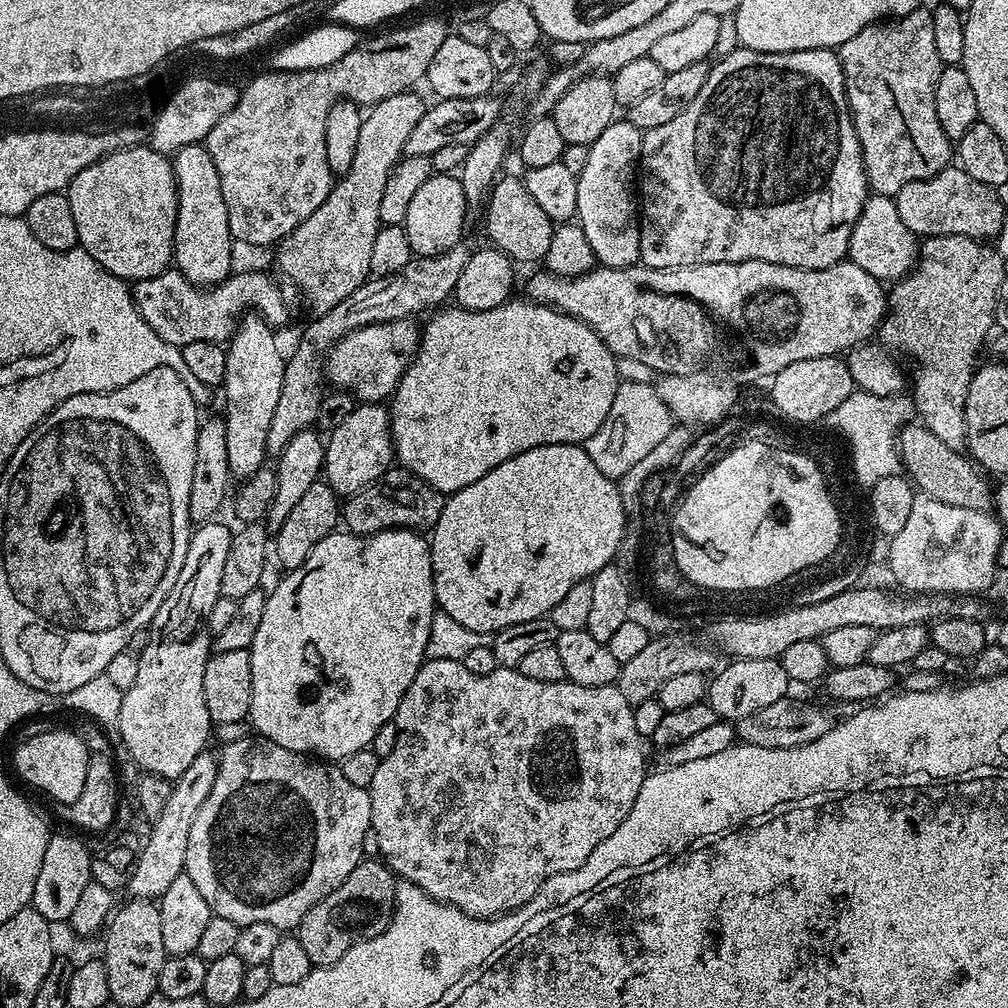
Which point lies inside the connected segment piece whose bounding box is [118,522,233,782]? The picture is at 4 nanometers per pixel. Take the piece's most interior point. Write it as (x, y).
(164, 724)

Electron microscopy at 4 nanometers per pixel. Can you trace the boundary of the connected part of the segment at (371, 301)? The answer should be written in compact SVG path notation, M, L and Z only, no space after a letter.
M455 244L442 254L415 257L393 276L369 278L365 284L354 290L354 294L350 294L350 298L338 302L334 310L326 310L326 314L309 319L310 322L305 326L292 356L290 352L284 361L282 390L278 393L278 406L270 422L270 431L266 434L269 457L278 458L282 450L290 446L290 438L294 438L294 434L309 431L315 425L326 395L326 368L322 361L328 349L354 328L391 320L406 320L415 317L415 312L427 313L443 305L443 300L447 296L449 299L455 293L458 278L472 256L473 249L467 248L466 244Z

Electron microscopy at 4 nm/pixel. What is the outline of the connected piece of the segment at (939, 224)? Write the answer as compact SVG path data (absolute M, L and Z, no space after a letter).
M949 166L934 178L918 182L906 182L895 196L898 218L917 238L962 234L985 242L991 241L1004 228L1004 204L1000 201L1001 193L982 182L970 178L963 168Z

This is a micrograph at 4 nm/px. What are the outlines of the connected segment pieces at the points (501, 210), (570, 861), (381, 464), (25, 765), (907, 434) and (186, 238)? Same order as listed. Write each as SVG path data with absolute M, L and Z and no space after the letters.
M501 175L486 201L486 211L483 213L484 224L488 227L491 247L502 250L513 261L536 260L543 261L546 250L550 250L553 223L550 217L542 211L542 206L534 202L530 190L526 190L523 179L519 175Z
M425 659L410 690L402 698L396 711L396 741L394 750L380 761L374 782L370 782L370 810L372 829L378 834L378 850L383 863L392 869L400 880L409 880L426 894L443 904L453 904L468 916L495 918L520 908L538 894L538 890L554 874L578 870L594 854L598 842L606 842L630 814L638 790L646 775L644 748L638 730L634 730L633 705L622 698L615 684L606 686L578 686L567 679L558 682L534 682L515 668L497 666L490 674L474 674L466 670L459 660Z
M362 402L355 405L352 413L329 433L325 441L322 474L325 483L334 489L337 496L347 498L381 479L393 460L389 411L383 405Z
M52 728L49 732L36 732L28 736L12 752L12 764L16 772L32 788L45 792L60 806L67 806L82 794L82 786L86 782L86 766L90 748L76 732L67 732L64 728Z
M919 422L905 423L898 437L898 451L903 471L921 493L937 499L938 502L944 502L949 506L960 506L965 510L988 512L993 507L994 492L991 487L988 489L986 481L980 480L981 469L964 452L950 450L946 446L946 442L934 438L934 434L930 434L930 430L923 424Z
M203 143L187 144L177 148L171 161L172 173L176 175L176 225L172 247L174 268L196 287L210 288L227 280L234 272L234 267L232 268L234 241L226 214L226 198L222 198L222 182L218 182L218 170L214 166L214 158L210 158Z

